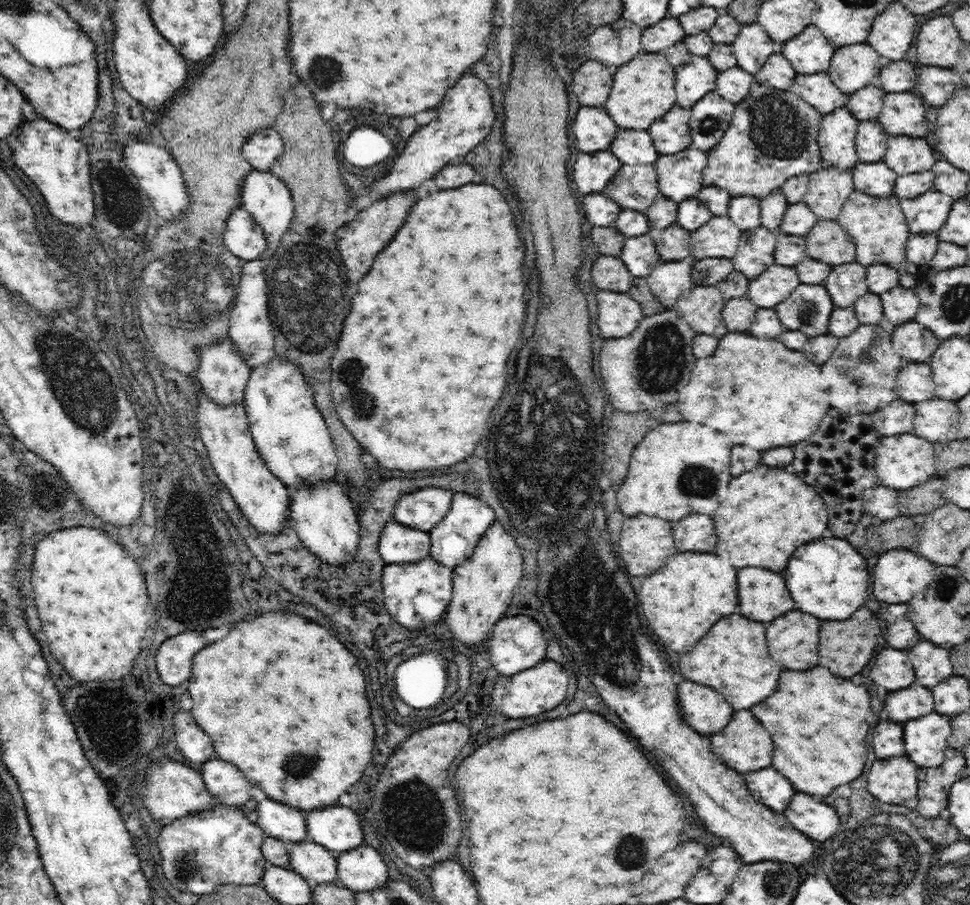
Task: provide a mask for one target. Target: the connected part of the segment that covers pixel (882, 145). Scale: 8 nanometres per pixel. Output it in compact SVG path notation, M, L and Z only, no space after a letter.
M878 119L860 121L855 139L859 161L863 163L882 161L889 138L888 132L882 127Z

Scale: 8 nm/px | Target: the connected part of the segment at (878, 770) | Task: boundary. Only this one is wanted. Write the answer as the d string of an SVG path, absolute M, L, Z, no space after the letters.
M908 755L894 760L878 760L870 768L868 788L870 794L885 804L902 805L917 796L917 774L919 767Z

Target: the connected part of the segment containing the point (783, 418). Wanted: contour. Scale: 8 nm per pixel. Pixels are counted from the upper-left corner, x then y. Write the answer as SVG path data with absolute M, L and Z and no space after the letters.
M728 331L720 338L714 356L696 359L691 374L692 376L687 381L688 384L680 389L680 396L678 396L678 402L676 402L677 410L684 416L684 420L688 420L688 422L698 420L698 422L702 422L702 426L710 426L710 428L716 428L722 434L726 434L732 440L732 444L748 444L754 450L768 450L768 448L778 448L778 446L794 446L796 442L802 442L806 436L810 436L812 432L816 432L820 428L822 418L828 414L831 407L827 394L824 394L825 391L822 390L823 386L822 382L820 382L821 367L811 360L806 360L803 351L788 350L778 338L754 338L754 335L750 332L744 334L744 332Z

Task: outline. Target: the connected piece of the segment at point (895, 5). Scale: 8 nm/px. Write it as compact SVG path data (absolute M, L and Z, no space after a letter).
M894 1L874 19L866 42L876 49L880 58L884 61L900 60L900 58L906 56L906 52L908 52L908 48L912 44L916 18L917 16L908 11L902 3Z

